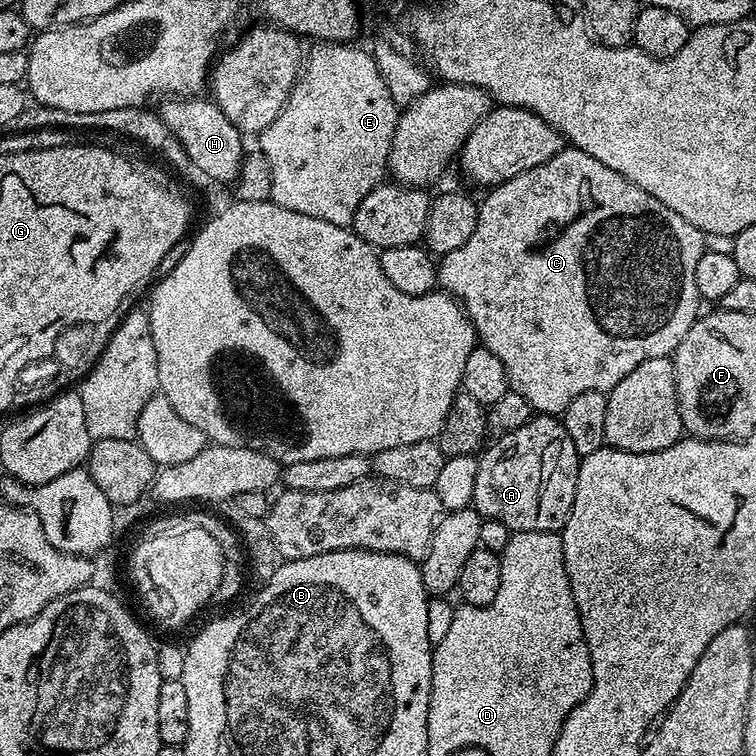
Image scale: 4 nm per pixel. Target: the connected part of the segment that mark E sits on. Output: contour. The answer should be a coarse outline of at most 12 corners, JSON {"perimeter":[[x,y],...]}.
{"perimeter":[[317,43],[259,133],[272,203],[351,225],[398,105],[369,49]]}

